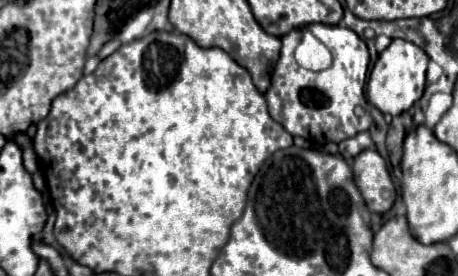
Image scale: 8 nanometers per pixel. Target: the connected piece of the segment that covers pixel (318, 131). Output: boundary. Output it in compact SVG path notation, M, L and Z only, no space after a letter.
M312 23L308 25L308 31L332 51L334 63L330 69L316 73L300 67L298 63L294 63L294 53L302 37L302 31L292 29L284 35L281 38L278 63L270 77L270 87L264 93L268 113L294 137L298 135L314 143L322 141L322 145L328 141L340 143L360 131L366 131L372 123L372 117L364 108L367 107L366 97L362 95L362 89L366 87L368 79L368 63L370 63L368 47L352 29L342 25Z

